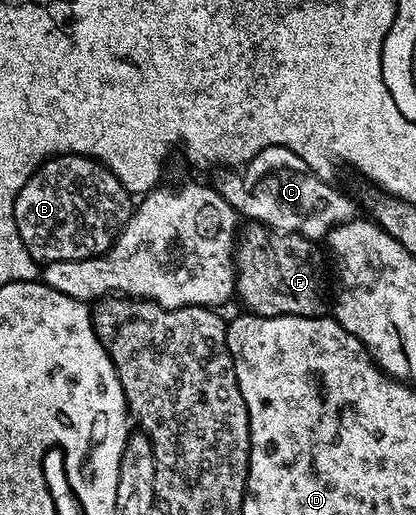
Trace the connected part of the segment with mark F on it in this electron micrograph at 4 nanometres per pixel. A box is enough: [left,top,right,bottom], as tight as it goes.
[234,221,330,317]

